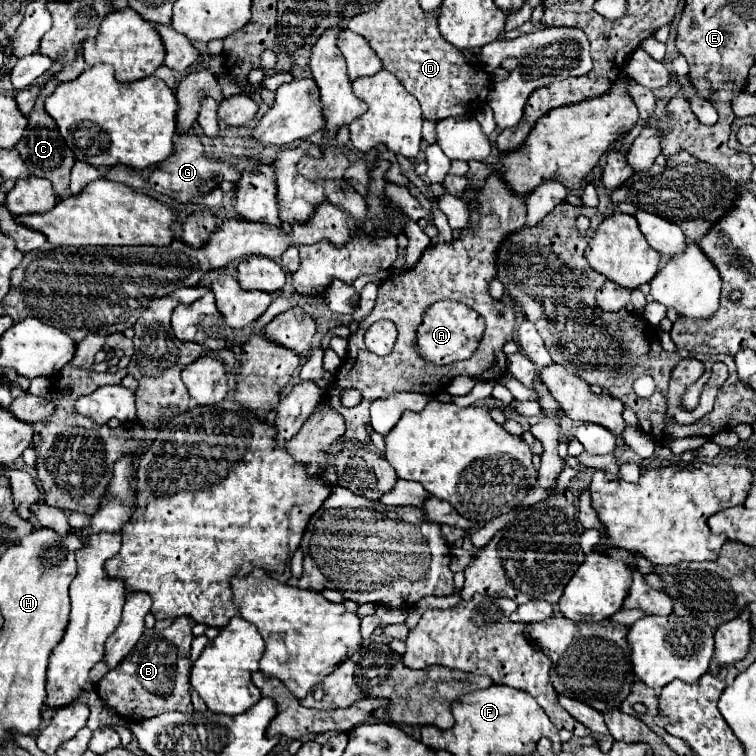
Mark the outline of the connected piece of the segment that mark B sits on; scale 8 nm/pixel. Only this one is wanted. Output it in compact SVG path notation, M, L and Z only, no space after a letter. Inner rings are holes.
M180 616L166 630L146 628L132 656L126 656L98 684L96 692L102 702L124 716L126 722L140 722L164 712L192 714L190 702L190 644L196 622L190 616Z

